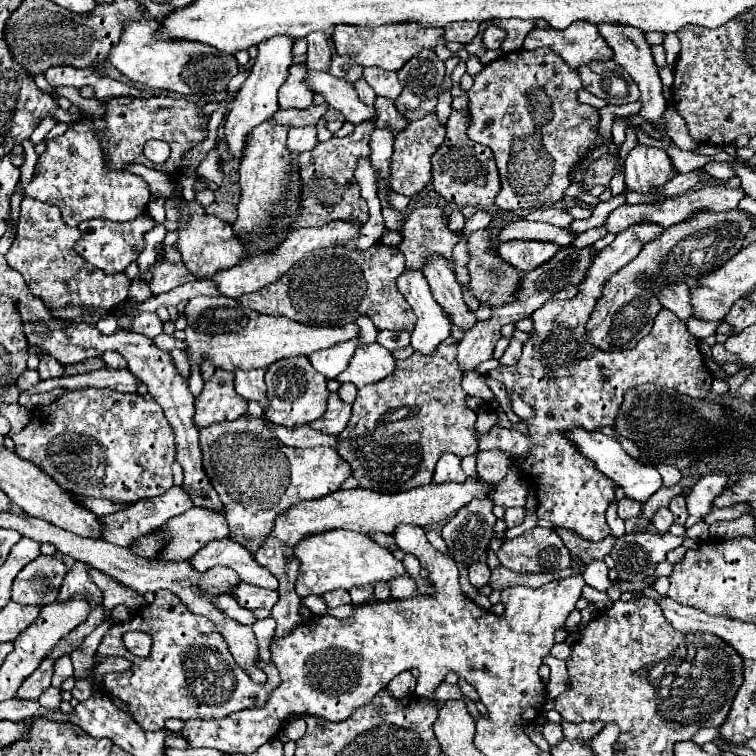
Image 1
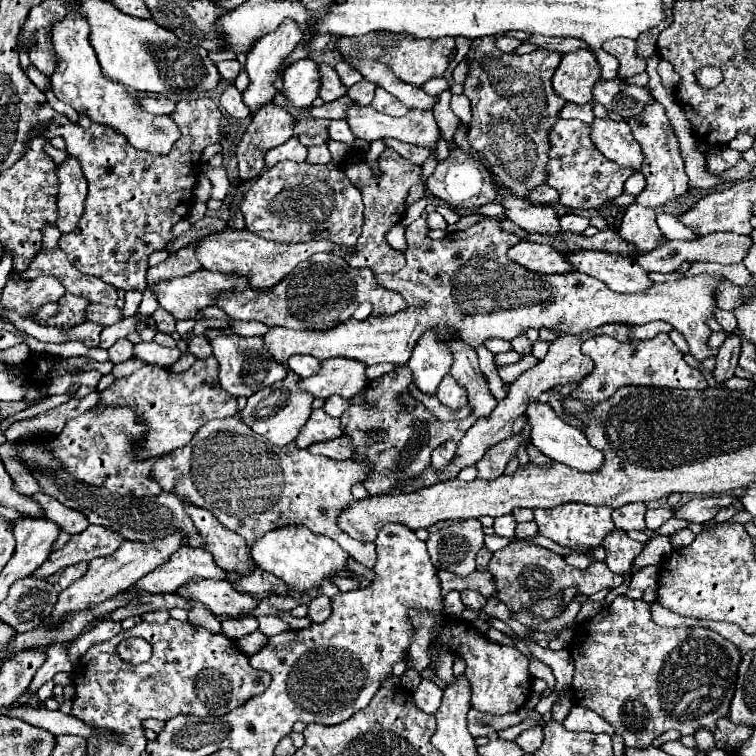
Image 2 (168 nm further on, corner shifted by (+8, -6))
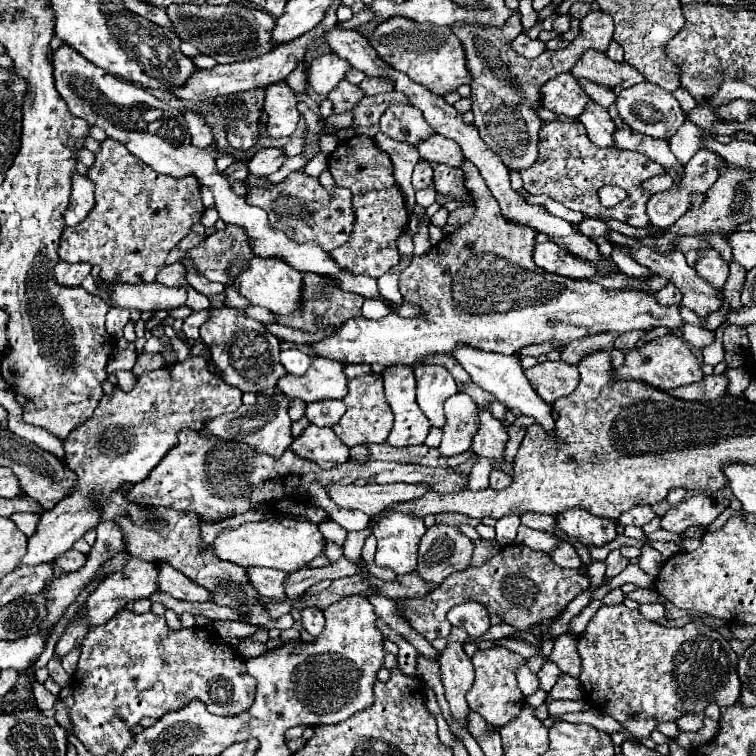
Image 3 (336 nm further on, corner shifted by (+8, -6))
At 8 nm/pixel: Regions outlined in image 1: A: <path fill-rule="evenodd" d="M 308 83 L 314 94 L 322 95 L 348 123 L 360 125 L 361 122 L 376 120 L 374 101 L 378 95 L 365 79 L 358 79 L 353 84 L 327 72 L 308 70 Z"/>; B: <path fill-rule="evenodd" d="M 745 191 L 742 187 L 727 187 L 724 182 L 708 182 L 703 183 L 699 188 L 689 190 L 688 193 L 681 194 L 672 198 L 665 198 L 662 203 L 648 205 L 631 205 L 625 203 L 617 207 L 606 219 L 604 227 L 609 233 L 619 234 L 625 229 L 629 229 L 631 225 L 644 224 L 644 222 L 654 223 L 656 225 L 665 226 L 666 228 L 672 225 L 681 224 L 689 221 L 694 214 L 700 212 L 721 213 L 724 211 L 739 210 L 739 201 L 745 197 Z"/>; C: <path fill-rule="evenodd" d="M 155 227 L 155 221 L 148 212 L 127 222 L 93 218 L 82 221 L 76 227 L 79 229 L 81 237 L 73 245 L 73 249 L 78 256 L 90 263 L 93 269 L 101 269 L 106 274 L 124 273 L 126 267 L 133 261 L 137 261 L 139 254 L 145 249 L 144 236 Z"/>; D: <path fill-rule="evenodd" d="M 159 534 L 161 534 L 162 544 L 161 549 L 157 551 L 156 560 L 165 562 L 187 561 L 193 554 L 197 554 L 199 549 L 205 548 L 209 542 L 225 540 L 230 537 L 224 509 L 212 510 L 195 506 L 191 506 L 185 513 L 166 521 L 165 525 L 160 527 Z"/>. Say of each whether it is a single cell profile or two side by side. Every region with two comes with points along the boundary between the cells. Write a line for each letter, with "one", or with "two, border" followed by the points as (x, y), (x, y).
A: two, border (354, 84), (354, 91), (358, 98), (365, 104), (373, 106)
B: one
C: one
D: one

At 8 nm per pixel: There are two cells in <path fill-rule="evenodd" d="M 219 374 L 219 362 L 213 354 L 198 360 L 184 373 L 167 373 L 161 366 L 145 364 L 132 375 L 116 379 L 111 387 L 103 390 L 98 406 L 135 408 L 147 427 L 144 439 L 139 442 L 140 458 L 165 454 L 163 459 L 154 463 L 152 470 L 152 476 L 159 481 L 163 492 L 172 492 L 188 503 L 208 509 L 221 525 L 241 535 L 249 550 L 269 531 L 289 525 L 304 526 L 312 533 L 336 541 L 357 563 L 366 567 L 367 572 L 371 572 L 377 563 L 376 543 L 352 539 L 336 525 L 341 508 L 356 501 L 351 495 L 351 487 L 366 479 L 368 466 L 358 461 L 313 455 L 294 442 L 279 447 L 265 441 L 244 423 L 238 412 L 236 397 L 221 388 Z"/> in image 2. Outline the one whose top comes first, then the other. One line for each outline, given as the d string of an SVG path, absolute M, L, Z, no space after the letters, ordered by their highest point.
M213 354L198 360L184 373L167 373L161 366L145 364L132 375L116 379L111 387L103 390L98 406L135 408L147 427L144 439L139 442L140 458L168 454L192 443L193 436L205 423L237 414L236 397L221 388L219 374L219 362Z
M237 412L231 417L213 419L205 423L193 436L192 443L170 451L163 459L154 463L152 476L159 481L163 492L172 492L188 503L208 509L221 525L241 535L249 550L269 531L289 525L304 526L312 533L336 541L357 563L366 567L367 572L371 572L377 563L376 543L352 539L336 525L336 517L341 508L348 507L356 501L351 495L351 487L354 483L363 482L368 471L365 463L313 455L306 449L297 447L294 442L283 447L273 445L258 433L254 433L253 429L244 423L240 412Z

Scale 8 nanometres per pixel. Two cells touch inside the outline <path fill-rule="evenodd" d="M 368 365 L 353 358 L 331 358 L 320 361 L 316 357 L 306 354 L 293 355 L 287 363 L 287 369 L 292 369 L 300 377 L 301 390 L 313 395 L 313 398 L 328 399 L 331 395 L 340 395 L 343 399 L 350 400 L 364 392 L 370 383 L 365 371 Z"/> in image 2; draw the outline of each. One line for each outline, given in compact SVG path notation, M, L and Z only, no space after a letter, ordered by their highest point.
M306 354L293 355L287 363L287 369L292 369L300 378L307 378L319 373L321 361Z
M331 358L321 361L319 373L300 378L301 390L313 395L313 398L328 399L331 395L340 395L350 400L364 392L370 383L365 371L368 365L353 358Z

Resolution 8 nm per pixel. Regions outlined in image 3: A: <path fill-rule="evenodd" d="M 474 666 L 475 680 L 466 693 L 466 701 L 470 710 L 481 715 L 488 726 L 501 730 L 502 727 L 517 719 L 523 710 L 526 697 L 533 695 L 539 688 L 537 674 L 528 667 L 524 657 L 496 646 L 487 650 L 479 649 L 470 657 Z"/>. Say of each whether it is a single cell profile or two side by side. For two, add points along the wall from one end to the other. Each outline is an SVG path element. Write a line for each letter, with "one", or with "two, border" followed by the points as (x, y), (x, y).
A: two, border (525, 661), (513, 673), (518, 688), (526, 696)

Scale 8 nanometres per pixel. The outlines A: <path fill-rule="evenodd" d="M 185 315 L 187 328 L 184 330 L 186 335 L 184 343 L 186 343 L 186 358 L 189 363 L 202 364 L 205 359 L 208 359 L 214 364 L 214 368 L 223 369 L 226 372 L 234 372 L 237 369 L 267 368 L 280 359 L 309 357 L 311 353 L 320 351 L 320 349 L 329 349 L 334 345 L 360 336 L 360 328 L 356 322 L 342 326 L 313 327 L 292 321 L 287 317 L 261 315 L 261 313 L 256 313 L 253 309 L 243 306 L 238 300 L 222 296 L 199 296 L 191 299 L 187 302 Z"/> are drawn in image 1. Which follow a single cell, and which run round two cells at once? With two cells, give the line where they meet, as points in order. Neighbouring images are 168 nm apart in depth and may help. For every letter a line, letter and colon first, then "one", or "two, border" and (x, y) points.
A: one

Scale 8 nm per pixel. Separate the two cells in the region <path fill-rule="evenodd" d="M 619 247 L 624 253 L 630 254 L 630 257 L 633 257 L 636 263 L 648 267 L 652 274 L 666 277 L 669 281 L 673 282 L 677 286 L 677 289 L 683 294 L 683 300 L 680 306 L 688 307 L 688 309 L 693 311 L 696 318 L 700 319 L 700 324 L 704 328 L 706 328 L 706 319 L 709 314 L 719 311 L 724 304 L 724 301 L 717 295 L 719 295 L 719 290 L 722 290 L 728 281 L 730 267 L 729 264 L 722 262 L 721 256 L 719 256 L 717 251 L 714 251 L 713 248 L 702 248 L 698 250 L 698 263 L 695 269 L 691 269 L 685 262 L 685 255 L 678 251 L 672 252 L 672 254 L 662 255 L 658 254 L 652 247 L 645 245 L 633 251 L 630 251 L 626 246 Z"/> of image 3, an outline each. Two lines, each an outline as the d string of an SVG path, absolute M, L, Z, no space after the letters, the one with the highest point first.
M645 245L639 247L636 250L631 250L626 246L619 246L620 249L633 257L636 263L648 267L652 274L660 275L661 277L666 277L669 281L673 282L677 289L683 294L683 300L680 306L688 307L693 311L696 318L700 319L700 324L706 328L706 319L709 314L717 312L721 309L724 301L721 300L717 295L719 295L719 290L709 286L709 283L703 281L703 279L698 278L695 269L691 269L689 265L685 262L685 255L681 252L675 251L672 254L658 254L657 251L652 249L652 247L647 247Z
M702 248L698 253L699 260L695 268L698 278L709 283L710 287L722 290L728 281L729 264L722 262L721 256L713 248Z

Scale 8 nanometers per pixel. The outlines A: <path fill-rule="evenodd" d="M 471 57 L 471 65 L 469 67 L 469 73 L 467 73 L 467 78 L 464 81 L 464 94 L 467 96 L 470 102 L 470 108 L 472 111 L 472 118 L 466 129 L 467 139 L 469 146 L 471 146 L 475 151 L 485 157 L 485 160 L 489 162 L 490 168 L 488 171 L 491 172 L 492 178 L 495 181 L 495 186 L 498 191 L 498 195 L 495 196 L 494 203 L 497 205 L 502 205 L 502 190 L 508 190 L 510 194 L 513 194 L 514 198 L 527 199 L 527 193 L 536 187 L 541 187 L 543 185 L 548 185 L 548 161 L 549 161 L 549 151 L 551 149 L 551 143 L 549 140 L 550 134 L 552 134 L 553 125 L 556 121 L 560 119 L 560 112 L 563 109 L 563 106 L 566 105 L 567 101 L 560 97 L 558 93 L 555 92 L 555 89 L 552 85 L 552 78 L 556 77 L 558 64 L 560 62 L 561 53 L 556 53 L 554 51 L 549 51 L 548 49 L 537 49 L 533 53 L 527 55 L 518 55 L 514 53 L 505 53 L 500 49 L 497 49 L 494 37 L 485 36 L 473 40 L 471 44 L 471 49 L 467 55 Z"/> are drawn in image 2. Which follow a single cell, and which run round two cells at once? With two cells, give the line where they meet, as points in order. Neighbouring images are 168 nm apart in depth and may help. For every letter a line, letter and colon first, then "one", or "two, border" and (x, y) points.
A: one

